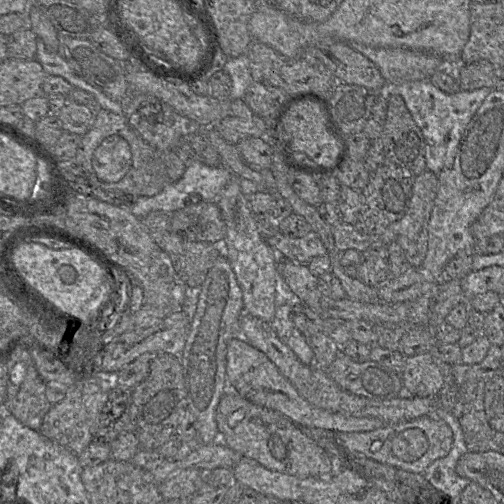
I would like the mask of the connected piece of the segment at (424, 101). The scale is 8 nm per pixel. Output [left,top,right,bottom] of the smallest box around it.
[387,80,492,175]

